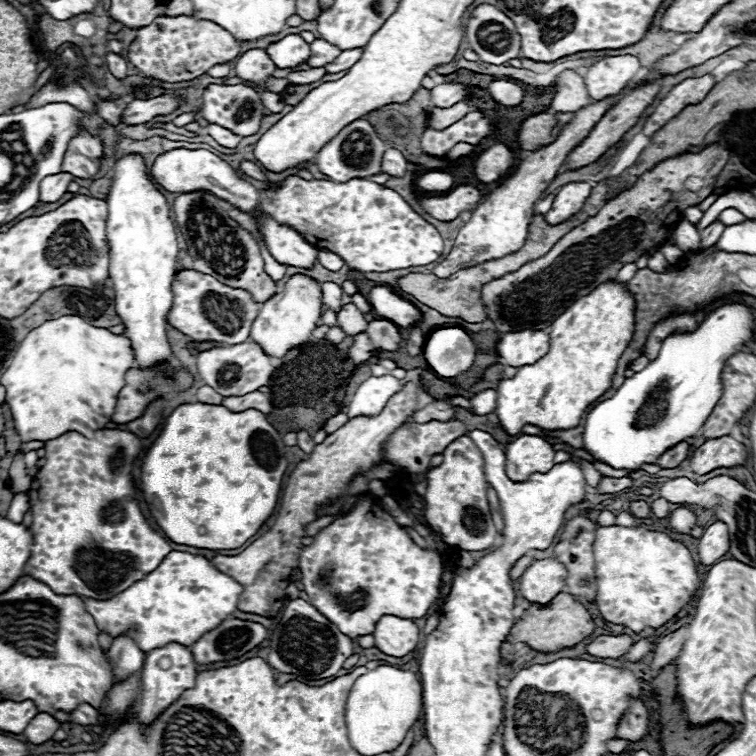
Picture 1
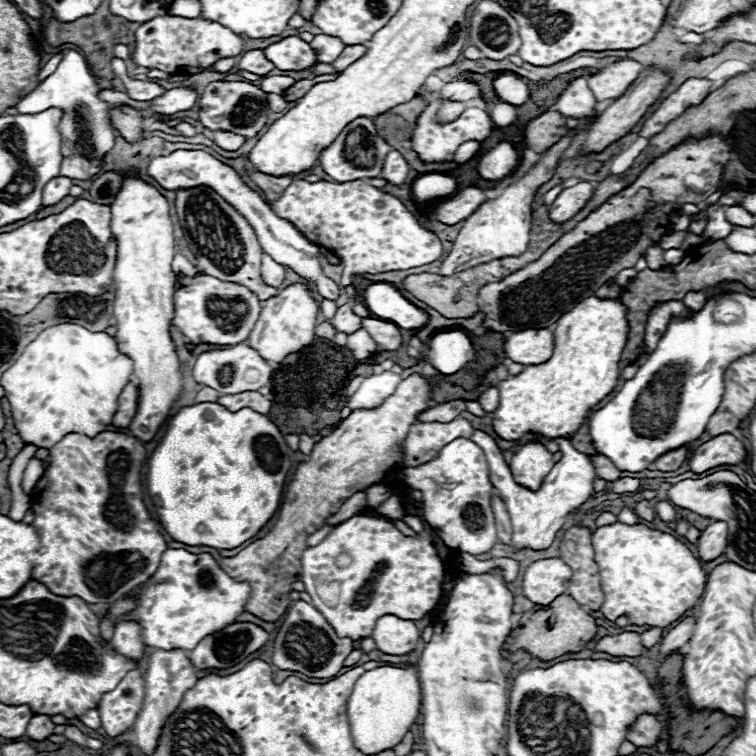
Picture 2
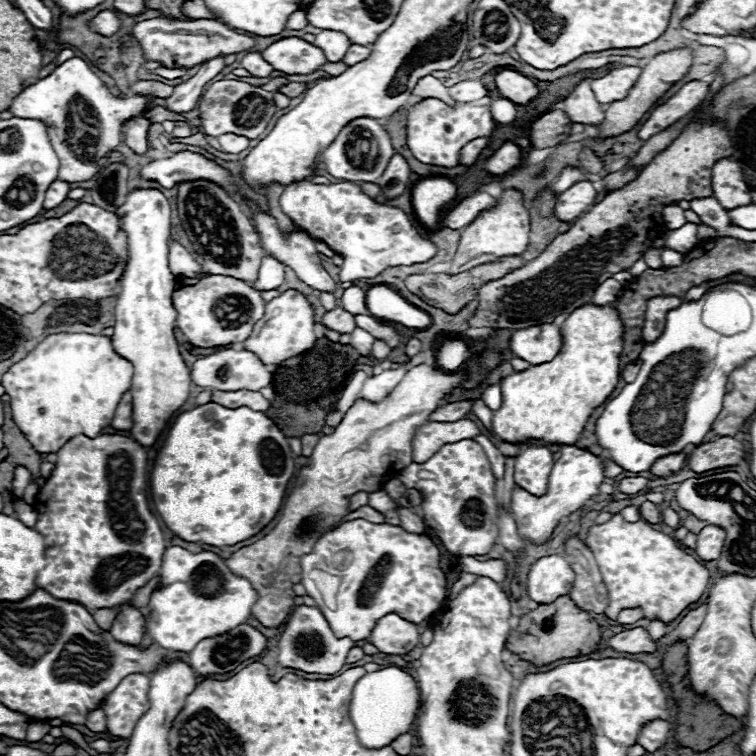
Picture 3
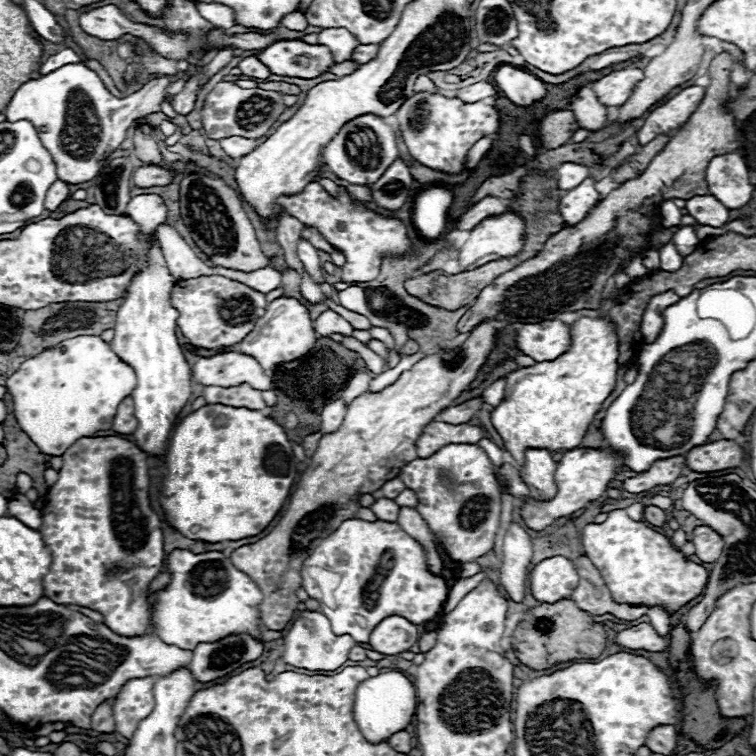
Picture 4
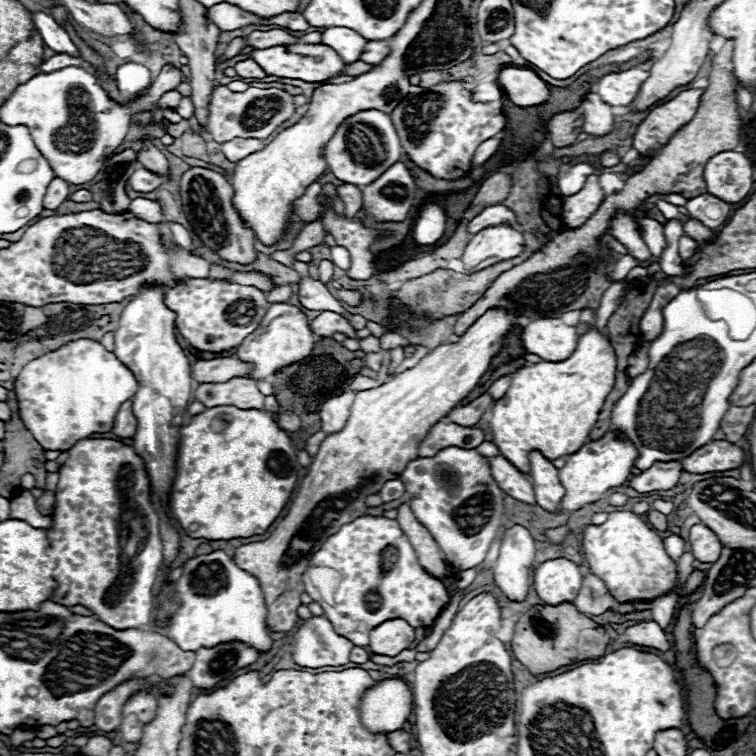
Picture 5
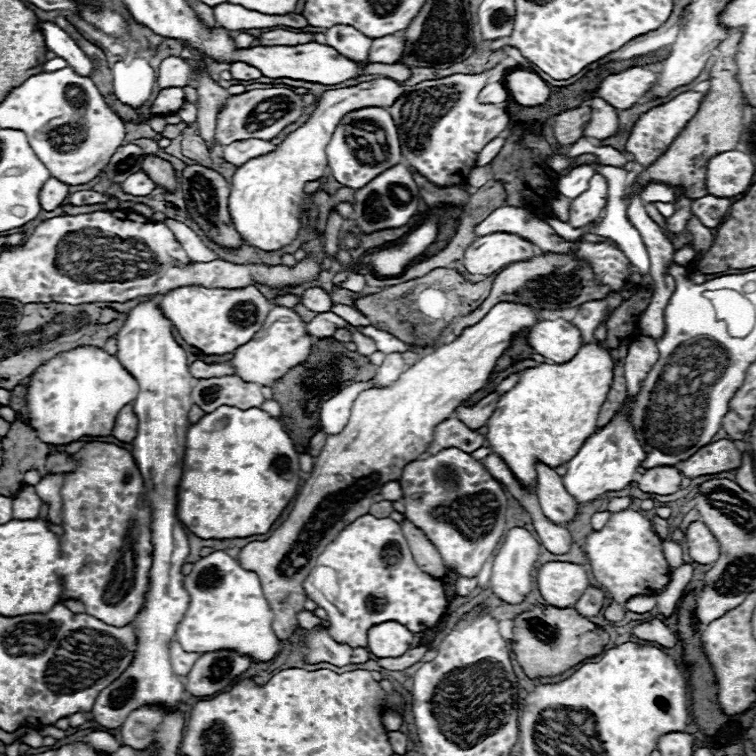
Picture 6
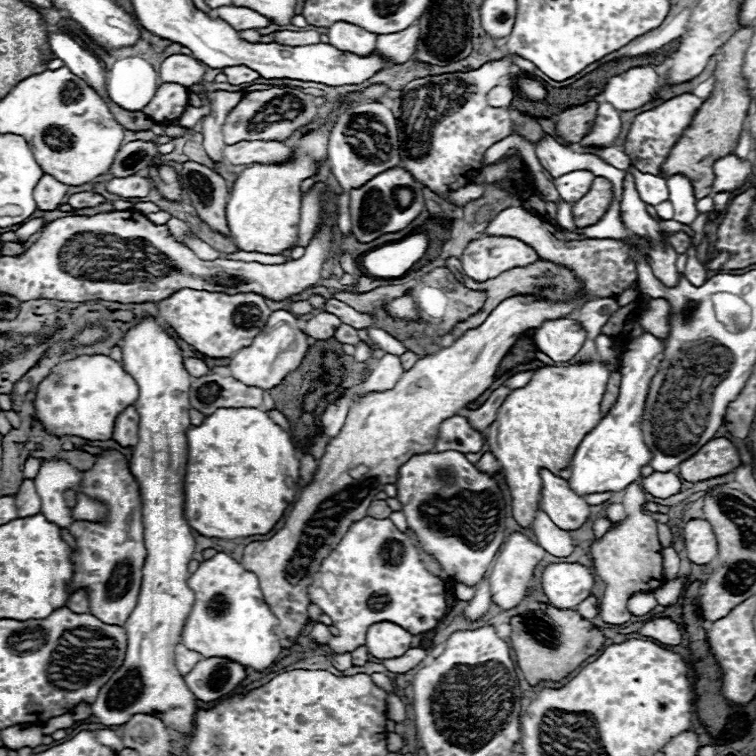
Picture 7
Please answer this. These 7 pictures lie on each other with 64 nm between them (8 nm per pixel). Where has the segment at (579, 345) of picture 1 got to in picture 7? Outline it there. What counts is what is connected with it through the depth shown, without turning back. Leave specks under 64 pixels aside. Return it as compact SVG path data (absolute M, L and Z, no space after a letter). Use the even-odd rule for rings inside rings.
M602 362L584 364L584 366L574 364L568 368L544 366L540 370L534 370L532 380L524 388L516 388L504 400L504 404L498 410L496 420L488 426L486 444L502 468L502 474L504 474L504 480L508 484L510 498L512 498L512 516L522 528L530 528L534 524L536 512L540 510L542 478L538 476L538 472L542 468L546 468L546 470L554 472L554 476L558 476L564 468L570 466L570 460L572 460L578 444L582 442L582 438L598 424L598 420L602 416L600 402L602 402L608 378L610 378L610 370Z

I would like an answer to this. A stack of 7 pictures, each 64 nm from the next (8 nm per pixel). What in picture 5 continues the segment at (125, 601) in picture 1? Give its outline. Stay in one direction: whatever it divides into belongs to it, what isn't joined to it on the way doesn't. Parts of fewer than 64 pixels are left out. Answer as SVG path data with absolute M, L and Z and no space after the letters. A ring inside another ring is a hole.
M222 550L192 558L182 566L182 570L184 574L176 582L182 606L166 626L166 636L170 640L174 640L182 650L192 652L202 646L214 648L214 644L226 644L230 640L250 644L250 648L258 648L260 654L270 652L274 640L270 638L270 628L266 624L268 608L260 582L252 574L238 568Z

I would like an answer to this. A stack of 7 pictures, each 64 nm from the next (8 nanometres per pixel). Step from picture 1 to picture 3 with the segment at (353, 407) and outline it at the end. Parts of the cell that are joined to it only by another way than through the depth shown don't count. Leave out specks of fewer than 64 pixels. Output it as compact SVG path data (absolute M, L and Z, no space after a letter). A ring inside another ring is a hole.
M410 362L408 364L398 364L398 368L390 368L390 370L384 370L382 374L378 376L372 376L364 382L364 388L360 392L360 398L366 398L366 400L372 400L372 402L378 402L382 400L404 376L406 368L410 368Z

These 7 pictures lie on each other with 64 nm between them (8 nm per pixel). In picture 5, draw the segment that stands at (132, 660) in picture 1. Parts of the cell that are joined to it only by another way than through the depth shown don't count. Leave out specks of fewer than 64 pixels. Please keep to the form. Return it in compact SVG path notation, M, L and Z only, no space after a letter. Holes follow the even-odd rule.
M78 440L70 452L56 486L56 506L52 512L54 528L46 530L58 556L58 572L54 574L58 590L52 600L56 604L86 606L94 616L112 628L142 628L150 622L154 610L152 588L162 564L162 542L158 534L158 514L150 502L150 484L142 458L132 446L118 440Z

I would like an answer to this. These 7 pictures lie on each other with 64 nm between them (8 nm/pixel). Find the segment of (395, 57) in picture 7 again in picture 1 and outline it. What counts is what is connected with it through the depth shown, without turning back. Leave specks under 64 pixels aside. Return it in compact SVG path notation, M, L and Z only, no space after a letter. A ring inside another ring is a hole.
M352 48L352 50L344 50L334 62L330 62L330 64L326 64L326 70L330 72L330 74L336 74L336 72L342 72L342 70L348 70L352 64L356 64L358 60L360 60L360 56L362 56L362 52L364 52L364 48Z

